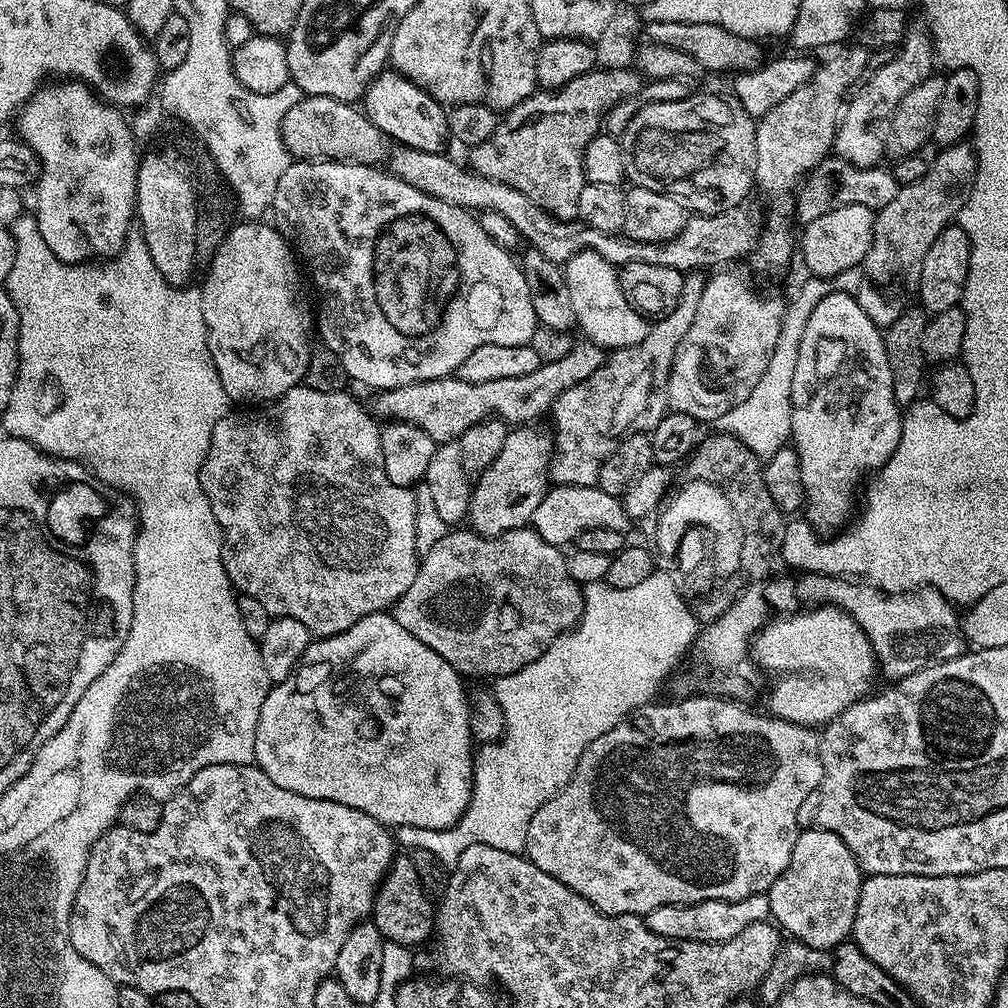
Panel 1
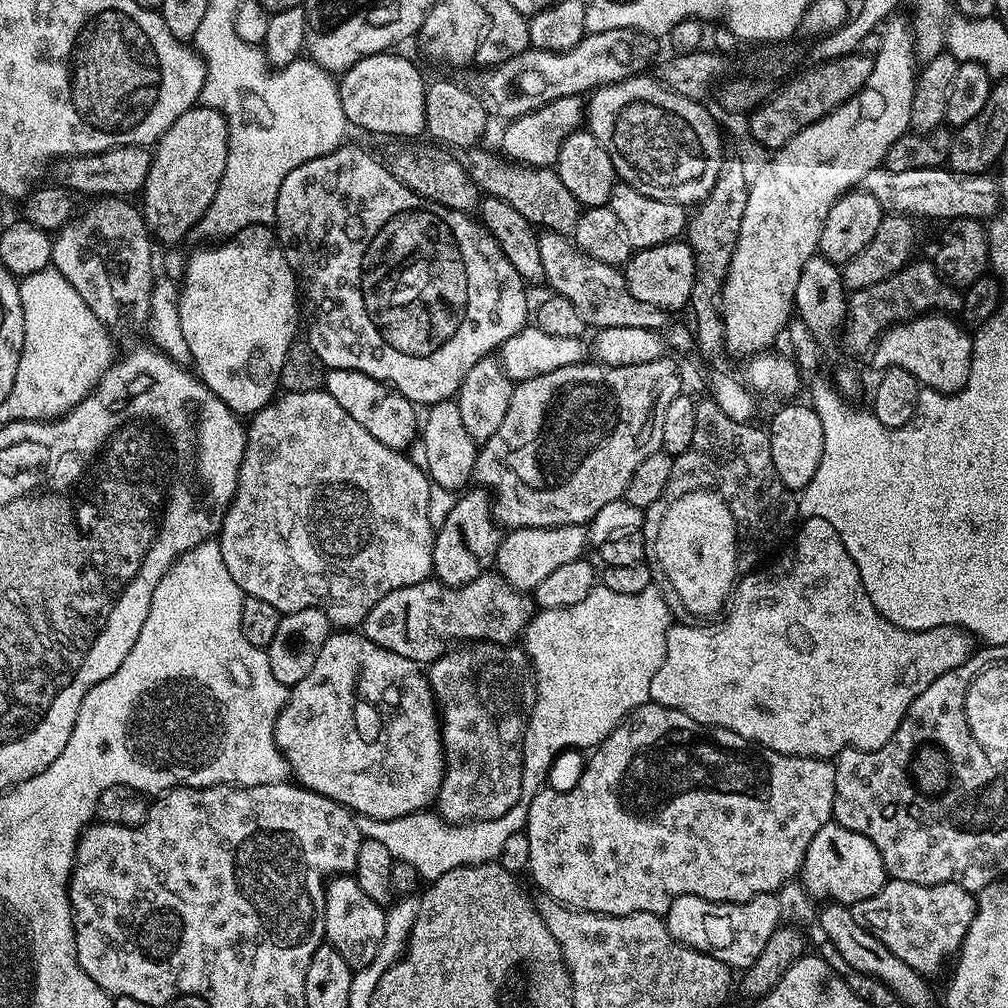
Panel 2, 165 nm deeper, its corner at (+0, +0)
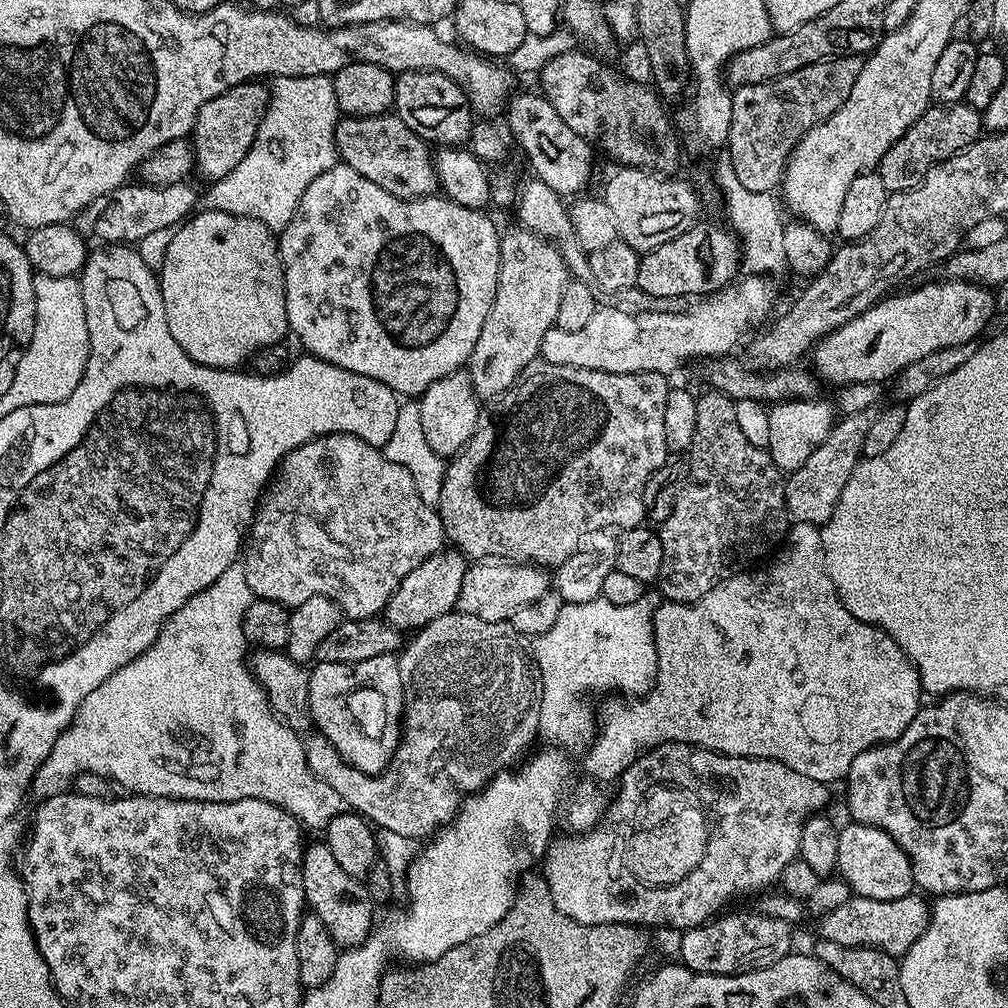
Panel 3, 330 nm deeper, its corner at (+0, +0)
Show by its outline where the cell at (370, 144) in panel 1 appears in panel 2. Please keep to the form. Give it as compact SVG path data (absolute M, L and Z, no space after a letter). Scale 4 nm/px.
M477 146L463 149L458 159L484 196L497 196L510 202L510 206L514 206L514 210L518 210L518 214L522 214L522 218L526 218L537 229L571 237L578 226L582 205L576 201L574 194L570 194L570 190L566 190L555 167L509 166L503 155L495 154L487 152L484 146Z

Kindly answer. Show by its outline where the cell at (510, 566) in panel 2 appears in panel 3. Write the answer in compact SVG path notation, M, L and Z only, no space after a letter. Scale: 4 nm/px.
M481 560L466 570L456 608L474 618L482 618L482 622L511 621L522 606L530 606L530 602L542 598L542 594L549 591L549 573L539 566L513 564L507 560Z

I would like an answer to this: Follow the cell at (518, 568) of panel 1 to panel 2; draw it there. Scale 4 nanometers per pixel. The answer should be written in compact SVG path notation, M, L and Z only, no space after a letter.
M485 574L457 588L429 578L386 594L366 614L362 634L378 646L402 654L402 658L427 666L443 656L453 642L510 644L519 641L533 615L533 597L512 588L499 574Z

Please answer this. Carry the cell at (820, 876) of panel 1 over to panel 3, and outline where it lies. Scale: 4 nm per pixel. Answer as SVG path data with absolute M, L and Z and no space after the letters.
M848 822L840 828L836 872L852 887L855 895L871 900L894 900L914 892L912 863L907 854L888 832L869 824Z

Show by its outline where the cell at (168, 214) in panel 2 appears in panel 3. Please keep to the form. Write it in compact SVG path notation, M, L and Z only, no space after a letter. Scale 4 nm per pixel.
M260 82L239 84L222 94L218 98L210 98L202 110L198 110L198 118L194 122L190 133L190 145L194 168L197 173L215 182L226 178L242 158L250 150L254 138L258 134L258 126L262 122L265 110L268 109L269 89Z

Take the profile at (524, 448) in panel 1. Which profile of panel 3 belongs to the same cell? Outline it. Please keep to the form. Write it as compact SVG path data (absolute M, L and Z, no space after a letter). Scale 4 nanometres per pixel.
M455 550L436 552L426 562L422 562L422 566L418 566L410 574L406 574L406 578L402 578L400 588L394 590L390 602L384 608L383 619L401 633L408 634L434 622L434 618L442 618L442 614L456 608L458 594L462 594L462 578L466 578L469 566L463 552Z

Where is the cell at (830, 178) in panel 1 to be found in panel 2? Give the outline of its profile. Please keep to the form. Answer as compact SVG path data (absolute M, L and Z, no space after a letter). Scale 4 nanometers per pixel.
M881 166L870 170L870 174L860 180L859 187L866 194L874 194L888 214L907 214L913 218L933 216L941 222L972 216L984 222L995 217L1001 205L999 183L990 177L988 174L953 172L947 167L896 171Z

